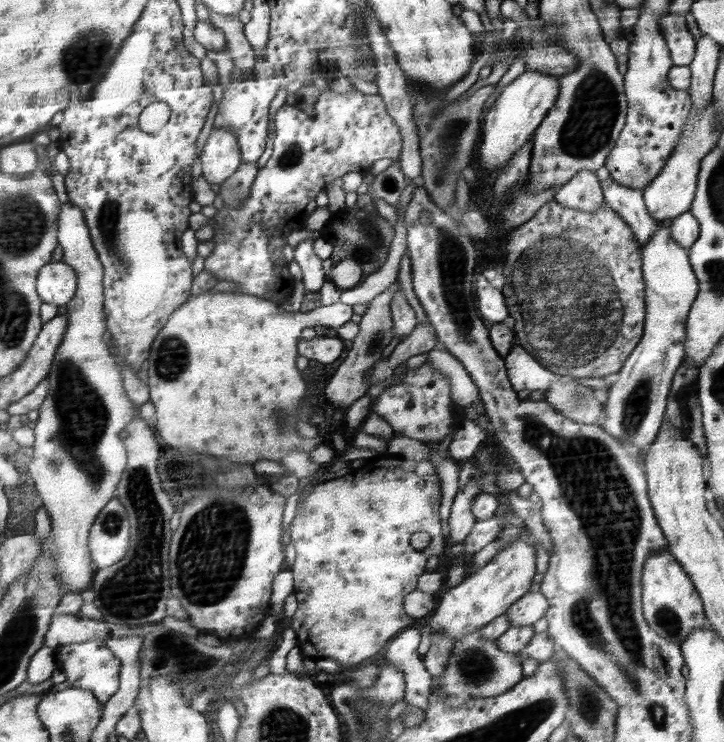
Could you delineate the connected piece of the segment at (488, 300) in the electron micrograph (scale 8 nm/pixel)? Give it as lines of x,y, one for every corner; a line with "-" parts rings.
483,273
478,275
476,285
478,285
478,311
482,313
482,317
492,324
509,321
508,309
501,292
490,285

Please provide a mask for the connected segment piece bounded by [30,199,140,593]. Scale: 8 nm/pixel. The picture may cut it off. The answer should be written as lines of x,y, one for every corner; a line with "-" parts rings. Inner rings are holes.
68,200
61,212
60,242
64,250
64,261
70,263
79,274
79,288
76,299
68,305
70,325
65,341
56,355
51,378
51,393
39,409
40,417
36,424
35,452
30,461
30,472
38,484
45,508
52,518
53,550
57,564
58,577
62,579
66,593
84,593
91,587
97,573
96,563
91,550
91,533
97,518
117,496
127,468
129,450
122,432
135,421
140,413
125,389
125,378
118,358
106,341
109,335
109,322
105,316
105,264
95,247
85,210

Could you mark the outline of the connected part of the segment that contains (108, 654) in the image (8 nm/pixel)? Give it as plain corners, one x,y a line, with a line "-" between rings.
105,637
93,638
84,643
68,644
60,648
58,660
69,674
66,684
94,691
102,704
106,704
121,689
122,659
106,644

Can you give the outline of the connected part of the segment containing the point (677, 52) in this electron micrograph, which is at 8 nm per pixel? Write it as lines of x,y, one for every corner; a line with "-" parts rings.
668,14
659,20
661,33
669,45
673,66
688,66
695,57
697,42
688,31
686,19
679,14

